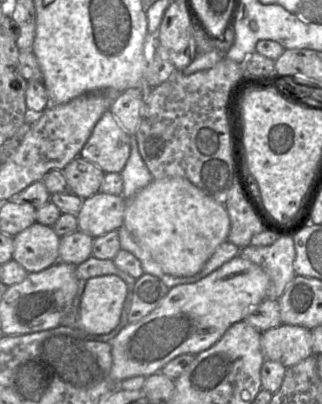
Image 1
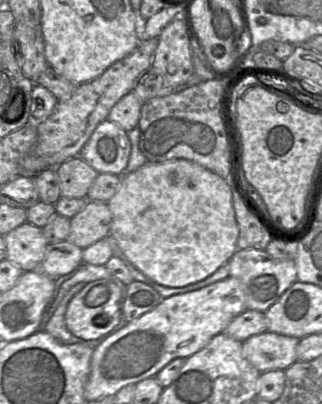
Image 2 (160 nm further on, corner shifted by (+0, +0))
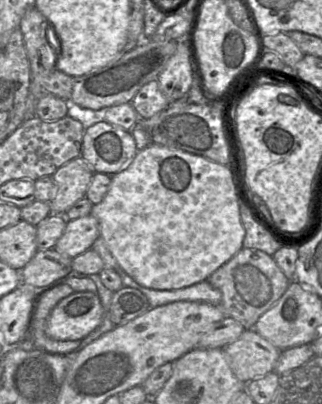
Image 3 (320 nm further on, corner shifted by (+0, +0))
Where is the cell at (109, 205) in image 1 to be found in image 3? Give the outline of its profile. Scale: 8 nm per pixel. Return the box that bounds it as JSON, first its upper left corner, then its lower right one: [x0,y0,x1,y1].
[53,215,99,258]

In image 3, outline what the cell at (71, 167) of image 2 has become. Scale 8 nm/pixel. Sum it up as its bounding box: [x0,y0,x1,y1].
[49,157,94,216]

